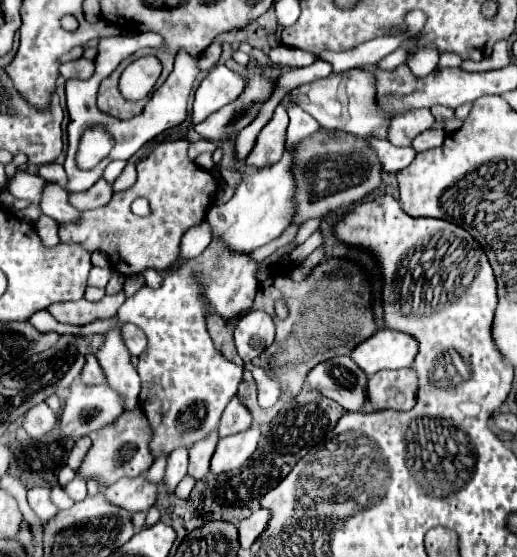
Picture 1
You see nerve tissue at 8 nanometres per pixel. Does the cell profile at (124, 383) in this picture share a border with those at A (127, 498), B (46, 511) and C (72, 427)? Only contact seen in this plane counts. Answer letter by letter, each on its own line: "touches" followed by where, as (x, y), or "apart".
A: apart
B: apart
C: touches (119, 392)

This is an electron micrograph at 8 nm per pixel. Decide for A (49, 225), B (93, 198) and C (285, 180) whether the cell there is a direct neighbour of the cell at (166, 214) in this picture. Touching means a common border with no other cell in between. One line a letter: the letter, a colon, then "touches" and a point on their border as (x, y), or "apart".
A: touches (58, 233)
B: touches (101, 206)
C: touches (207, 209)

